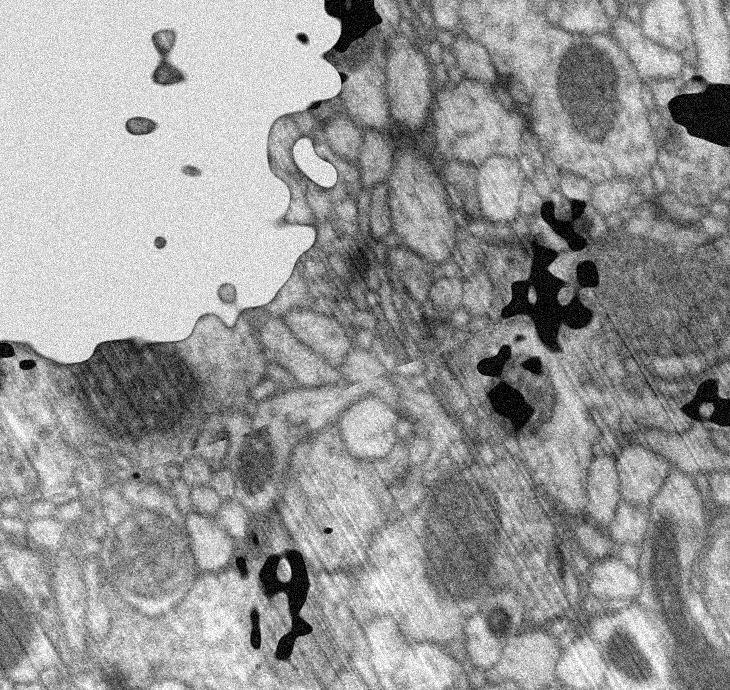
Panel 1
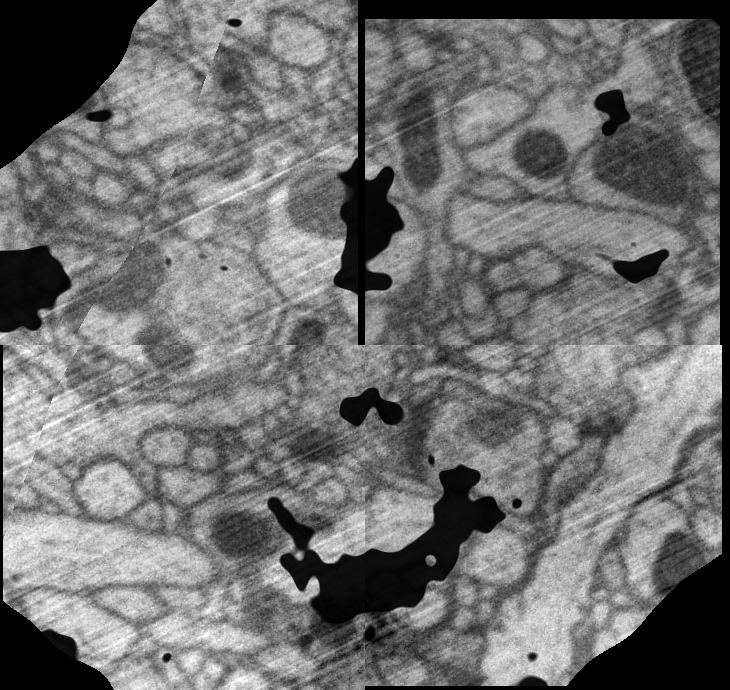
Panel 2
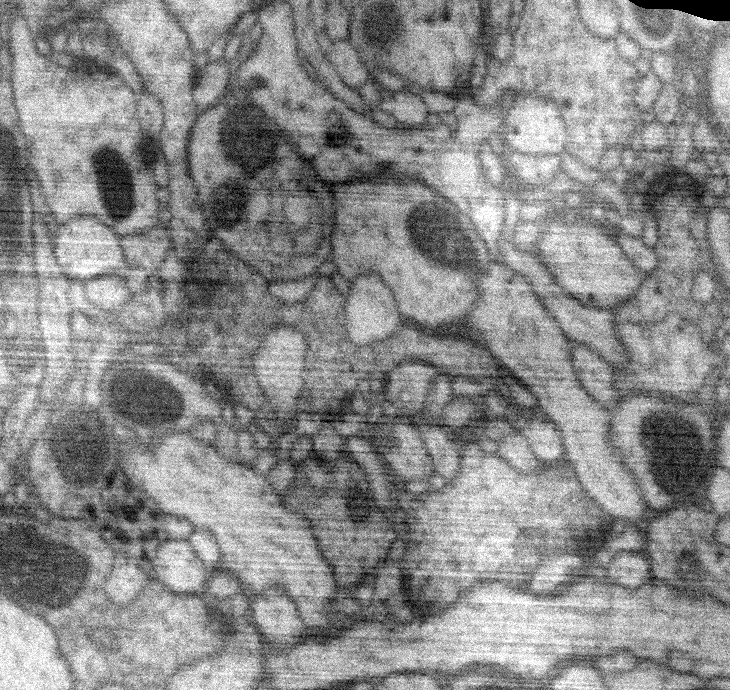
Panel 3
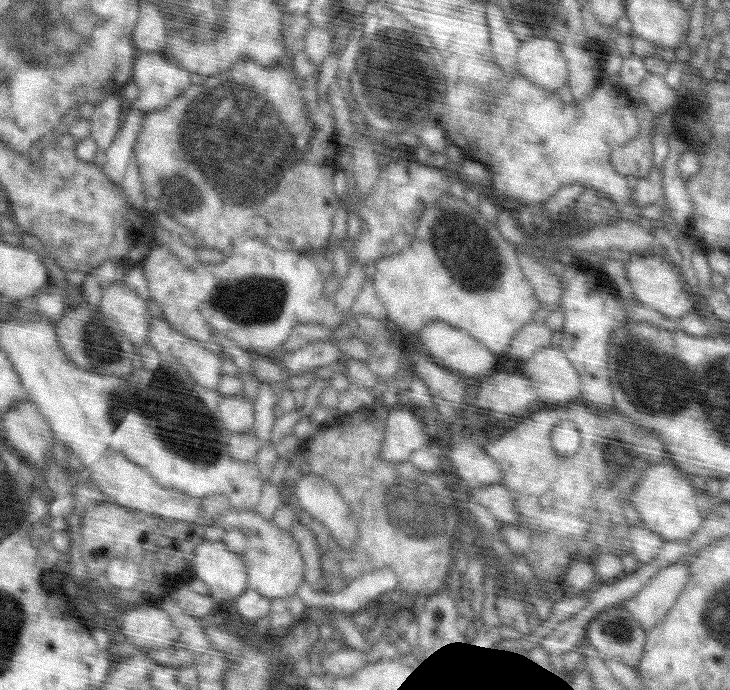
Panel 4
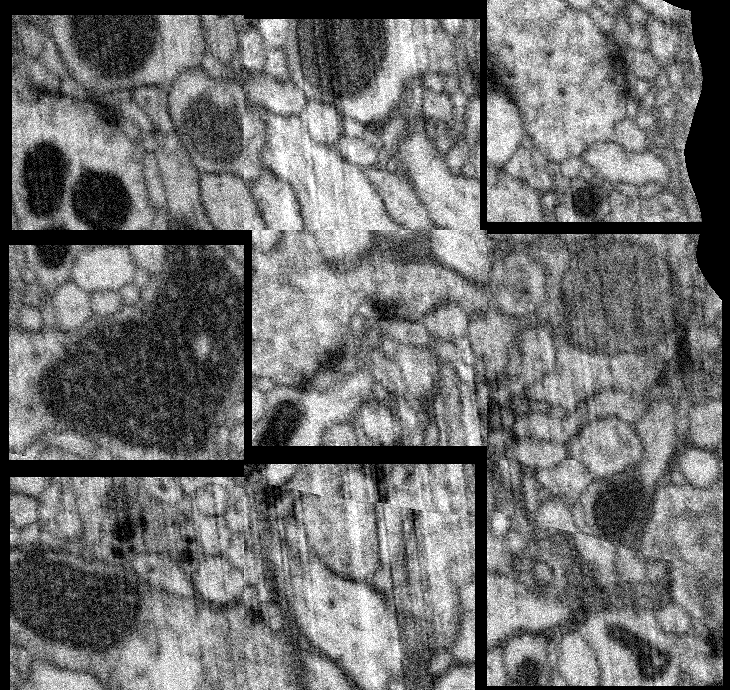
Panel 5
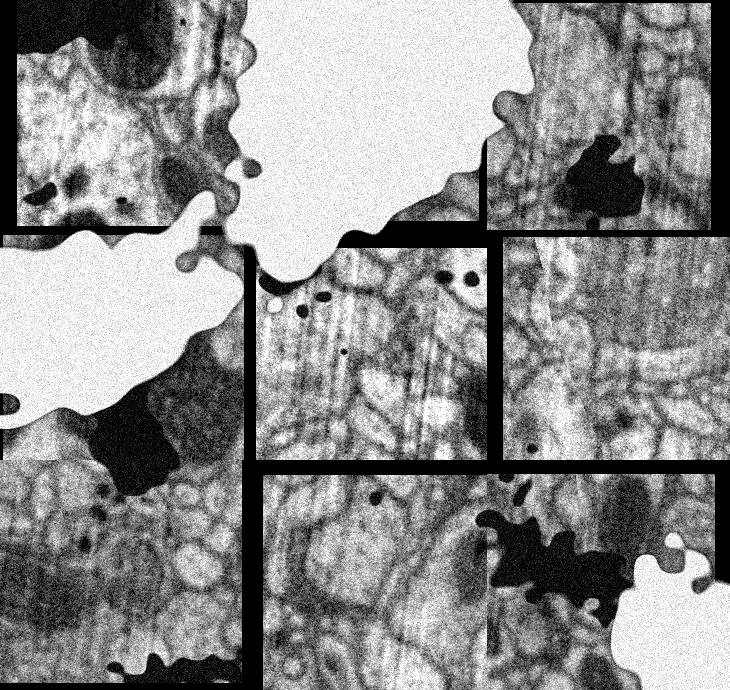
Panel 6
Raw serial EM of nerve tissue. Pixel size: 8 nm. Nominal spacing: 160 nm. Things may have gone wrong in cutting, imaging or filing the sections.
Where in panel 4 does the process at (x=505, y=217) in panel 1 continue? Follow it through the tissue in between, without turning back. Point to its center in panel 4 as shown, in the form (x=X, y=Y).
(x=540, y=62)

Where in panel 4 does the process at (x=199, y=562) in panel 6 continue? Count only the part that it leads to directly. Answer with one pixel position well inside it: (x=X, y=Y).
(x=225, y=574)

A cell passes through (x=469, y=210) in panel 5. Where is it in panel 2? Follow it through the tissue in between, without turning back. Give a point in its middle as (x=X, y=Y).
(x=480, y=114)

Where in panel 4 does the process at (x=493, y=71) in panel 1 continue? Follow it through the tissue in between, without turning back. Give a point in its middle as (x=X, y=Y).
(x=535, y=146)

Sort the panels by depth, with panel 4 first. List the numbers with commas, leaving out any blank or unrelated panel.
4, 2, 3, 5, 6, 1

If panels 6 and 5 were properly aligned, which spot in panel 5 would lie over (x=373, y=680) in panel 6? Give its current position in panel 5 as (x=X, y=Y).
(x=350, y=653)

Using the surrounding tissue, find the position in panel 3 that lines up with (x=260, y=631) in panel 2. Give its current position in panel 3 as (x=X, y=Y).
(x=59, y=452)

